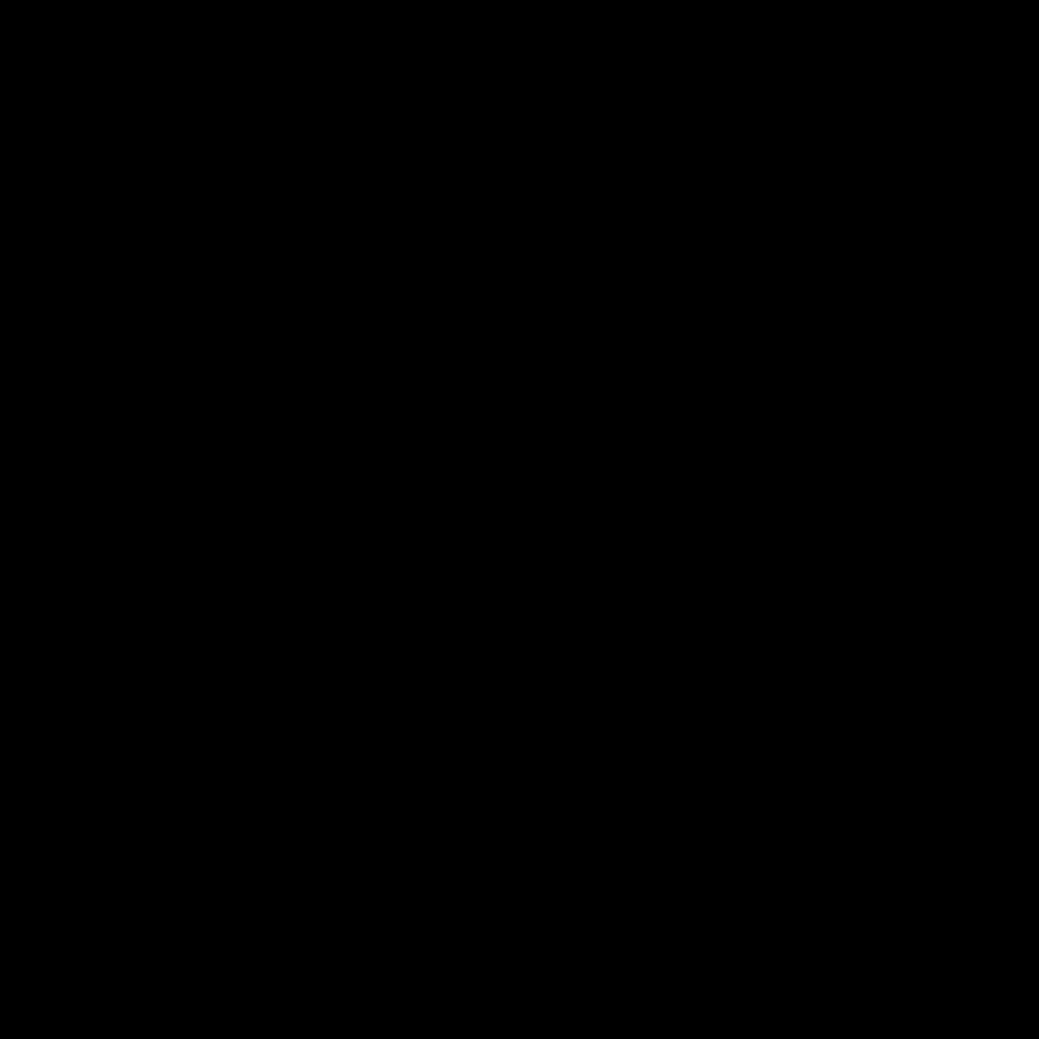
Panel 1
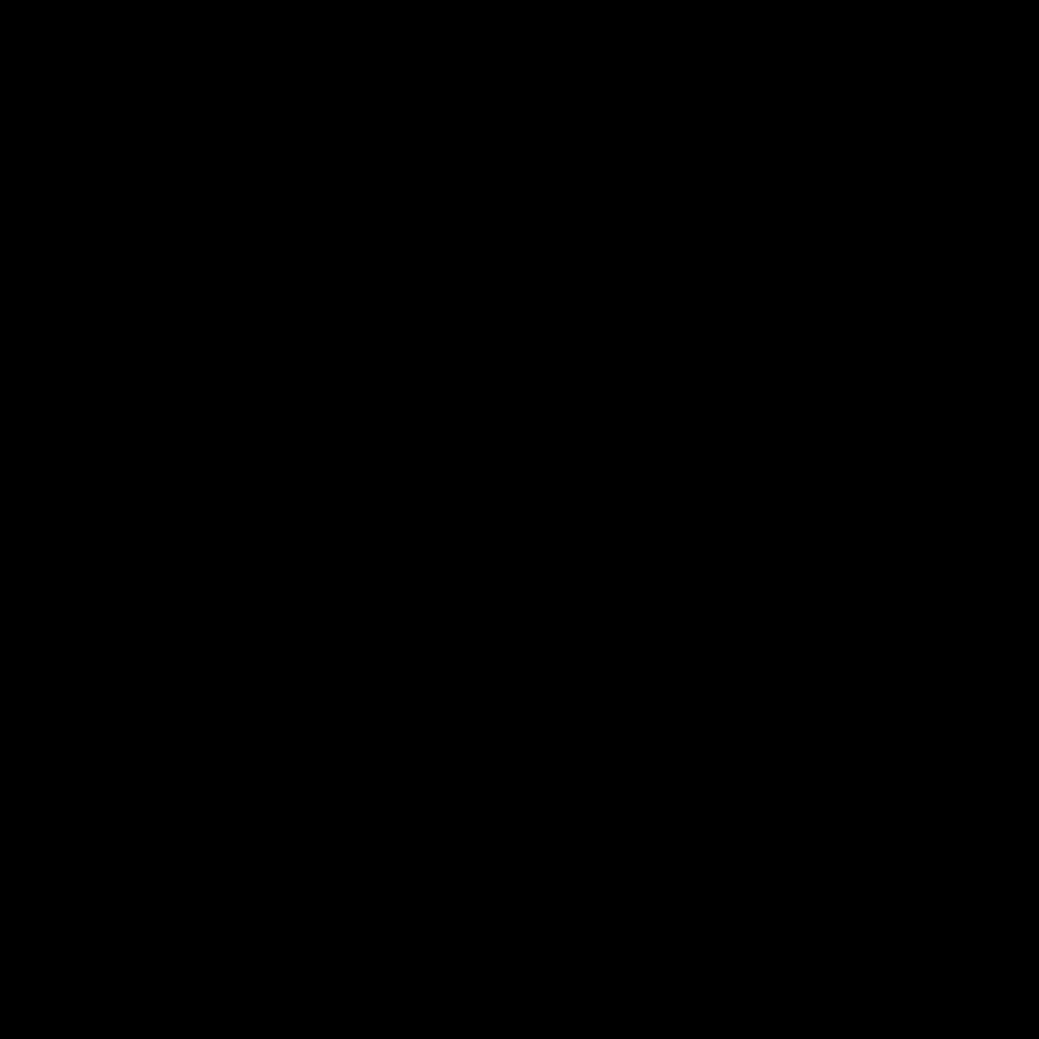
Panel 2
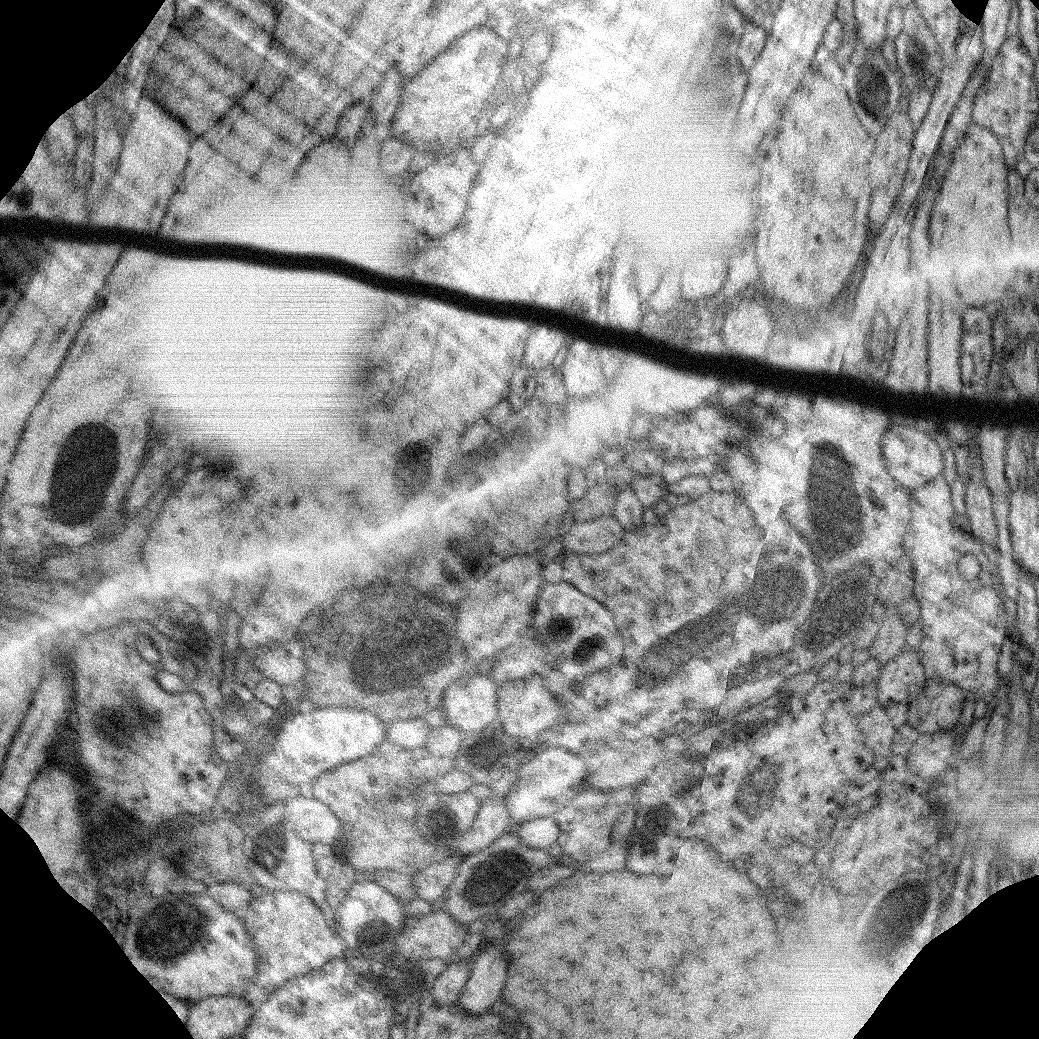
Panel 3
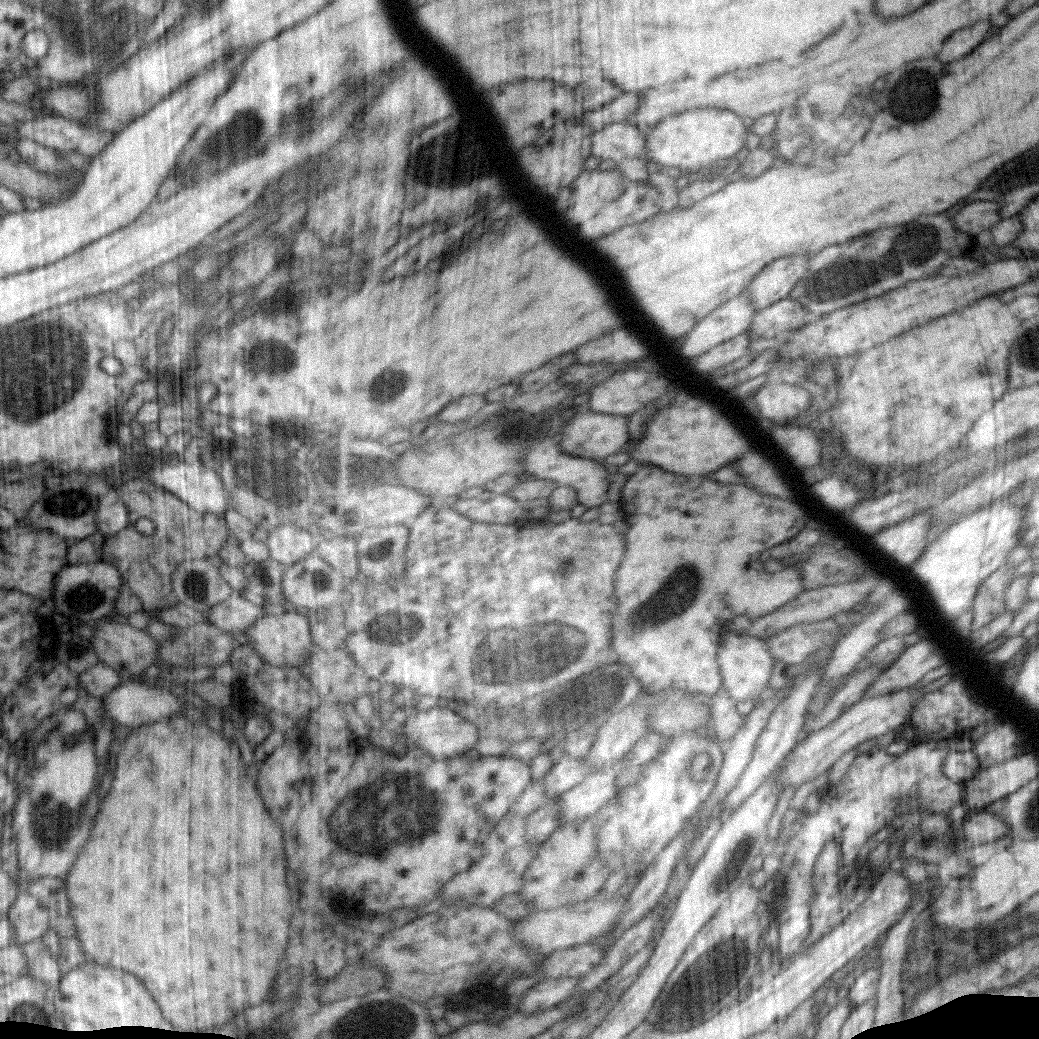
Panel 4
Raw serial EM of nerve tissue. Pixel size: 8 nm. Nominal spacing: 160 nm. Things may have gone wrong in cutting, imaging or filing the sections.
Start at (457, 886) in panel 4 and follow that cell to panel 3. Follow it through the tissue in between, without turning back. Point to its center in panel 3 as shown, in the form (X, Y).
(880, 731)

